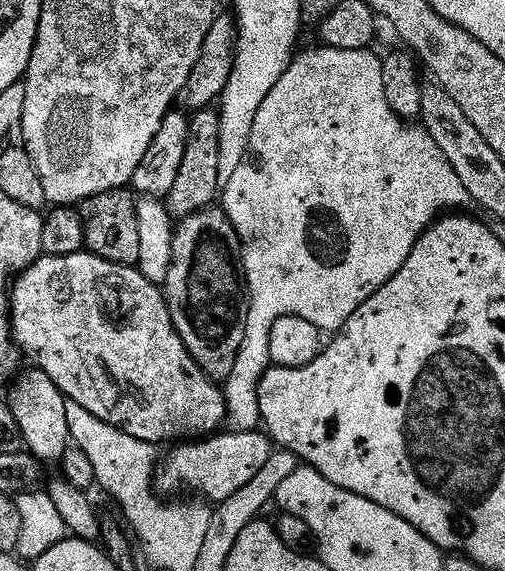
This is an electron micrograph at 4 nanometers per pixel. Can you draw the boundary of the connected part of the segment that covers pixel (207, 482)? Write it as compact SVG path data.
M230 430L229 435L221 434L217 433L200 441L185 441L174 446L174 451L166 459L164 456L163 462L155 472L156 486L162 492L177 491L181 486L190 487L201 494L198 496L214 504L231 497L231 493L237 493L243 485L247 485L247 481L251 481L251 477L255 477L255 473L259 473L259 469L263 469L263 465L267 465L271 440L268 434L260 430Z

